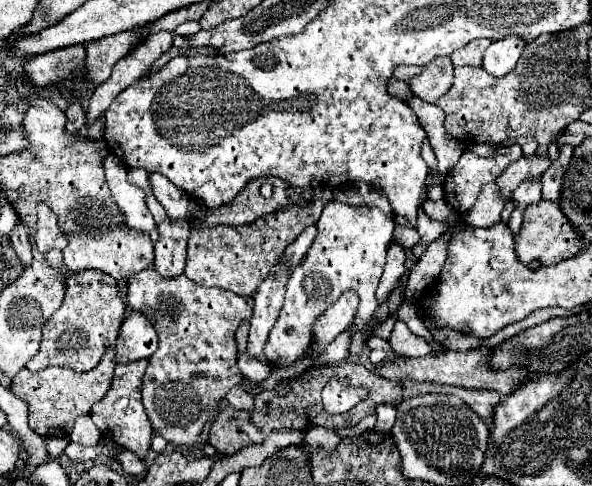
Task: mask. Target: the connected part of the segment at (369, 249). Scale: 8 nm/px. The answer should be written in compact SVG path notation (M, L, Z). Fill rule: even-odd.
M329 201L323 207L317 229L319 233L309 247L305 259L293 269L289 277L285 303L281 307L275 327L269 331L269 339L263 349L267 365L275 369L291 365L309 353L309 347L315 341L315 321L341 297L343 291L355 291L361 299L357 315L349 327L351 347L347 355L359 357L365 345L365 321L371 321L373 311L379 305L379 301L375 299L375 289L383 273L389 243L393 241L393 219L389 219L377 207L349 207L339 201Z

